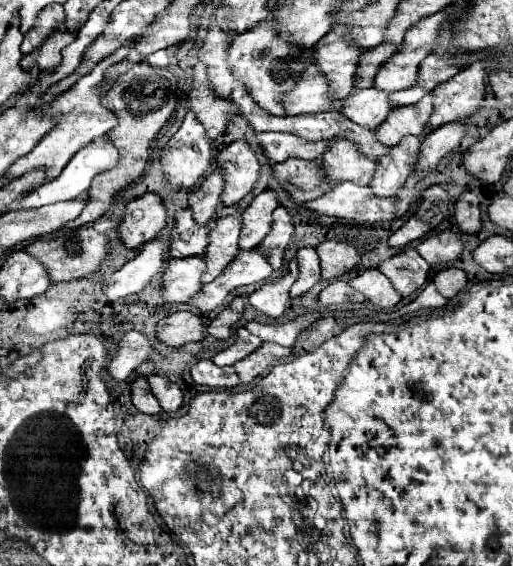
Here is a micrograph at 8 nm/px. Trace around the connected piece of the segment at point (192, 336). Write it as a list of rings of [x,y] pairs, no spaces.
[[[173,312],[157,322],[155,336],[163,344],[179,348],[187,342],[199,342],[205,336],[205,326],[201,318],[191,312]]]

